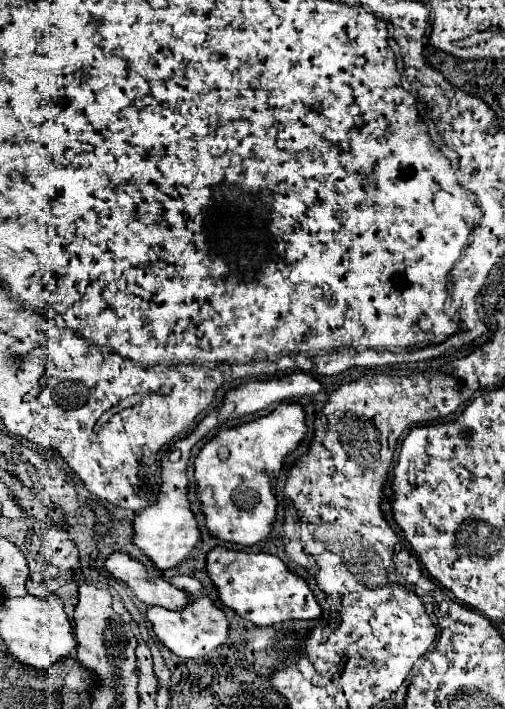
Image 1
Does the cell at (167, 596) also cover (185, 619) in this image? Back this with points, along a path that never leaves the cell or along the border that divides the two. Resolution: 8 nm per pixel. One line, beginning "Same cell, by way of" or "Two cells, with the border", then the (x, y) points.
Two cells, with the border (148, 607), (161, 606), (171, 611), (180, 611), (187, 608), (188, 595), (186, 592), (181, 591), (181, 588), (174, 586), (169, 579)

